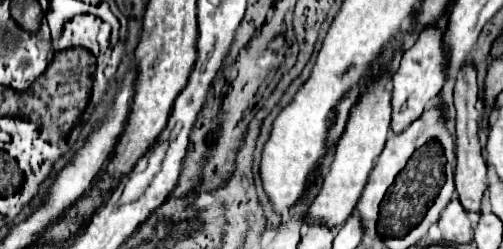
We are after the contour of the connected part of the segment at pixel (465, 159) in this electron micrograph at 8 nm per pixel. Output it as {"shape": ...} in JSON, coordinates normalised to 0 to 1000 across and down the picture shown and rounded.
{"shape":[[[938,249],[922,257],[922,273],[915,273],[911,305],[907,305],[907,337],[903,337],[903,434],[907,434],[907,771],[915,787],[915,811],[926,843],[954,843],[954,795],[966,763],[966,667],[962,667],[962,635],[958,635],[958,578],[950,562],[950,482],[954,482],[954,450],[946,434],[950,418],[950,337],[946,337],[946,273]]]}

